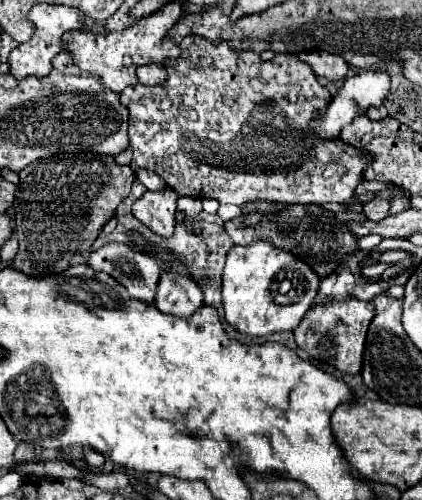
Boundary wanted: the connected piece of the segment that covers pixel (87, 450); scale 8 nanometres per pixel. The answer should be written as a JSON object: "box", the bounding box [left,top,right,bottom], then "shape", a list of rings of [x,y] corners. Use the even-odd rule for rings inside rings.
{"box":[83,447,105,468],"shape":[[[84,447],[83,454],[86,464],[90,468],[99,468],[105,463],[105,457],[96,453],[91,447]]]}

